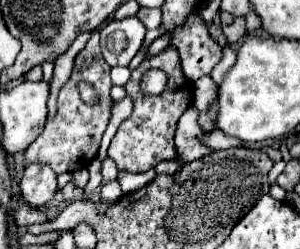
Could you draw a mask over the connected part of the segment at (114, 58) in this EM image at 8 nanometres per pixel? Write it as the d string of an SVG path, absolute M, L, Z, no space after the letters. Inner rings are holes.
M137 16L111 20L101 28L101 52L109 66L129 66L145 40L145 26Z

